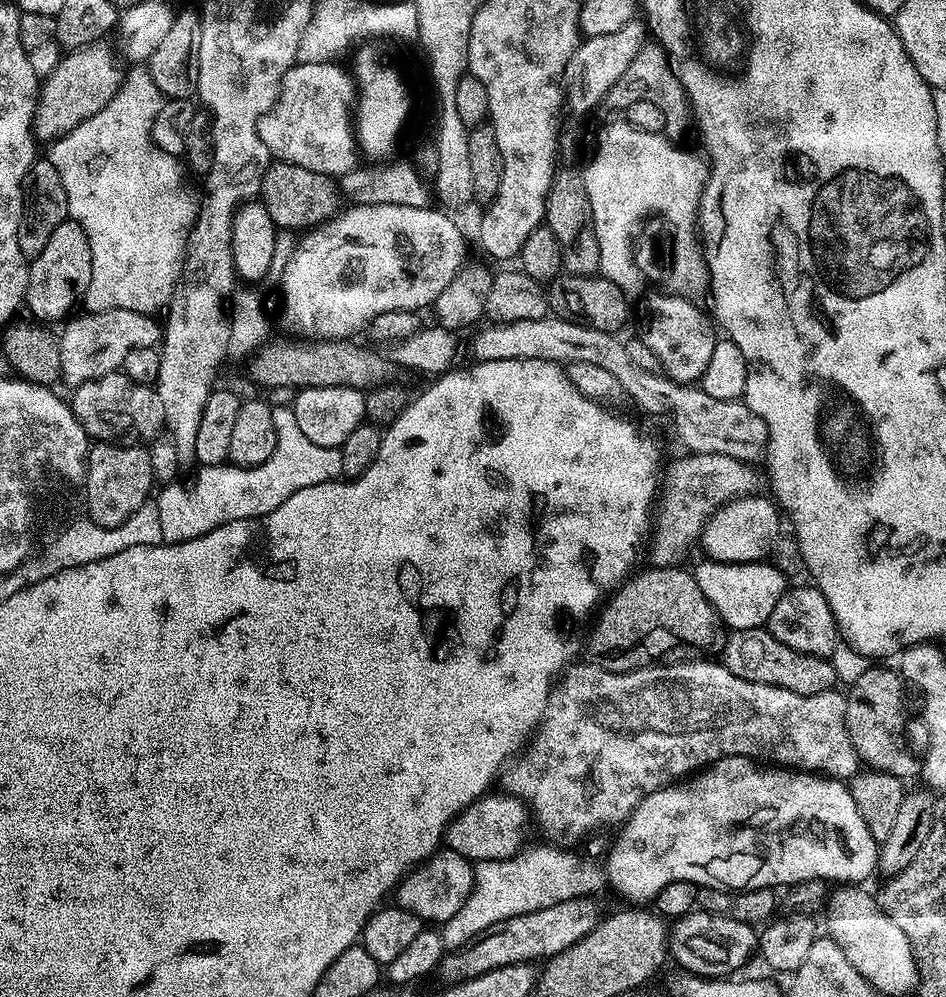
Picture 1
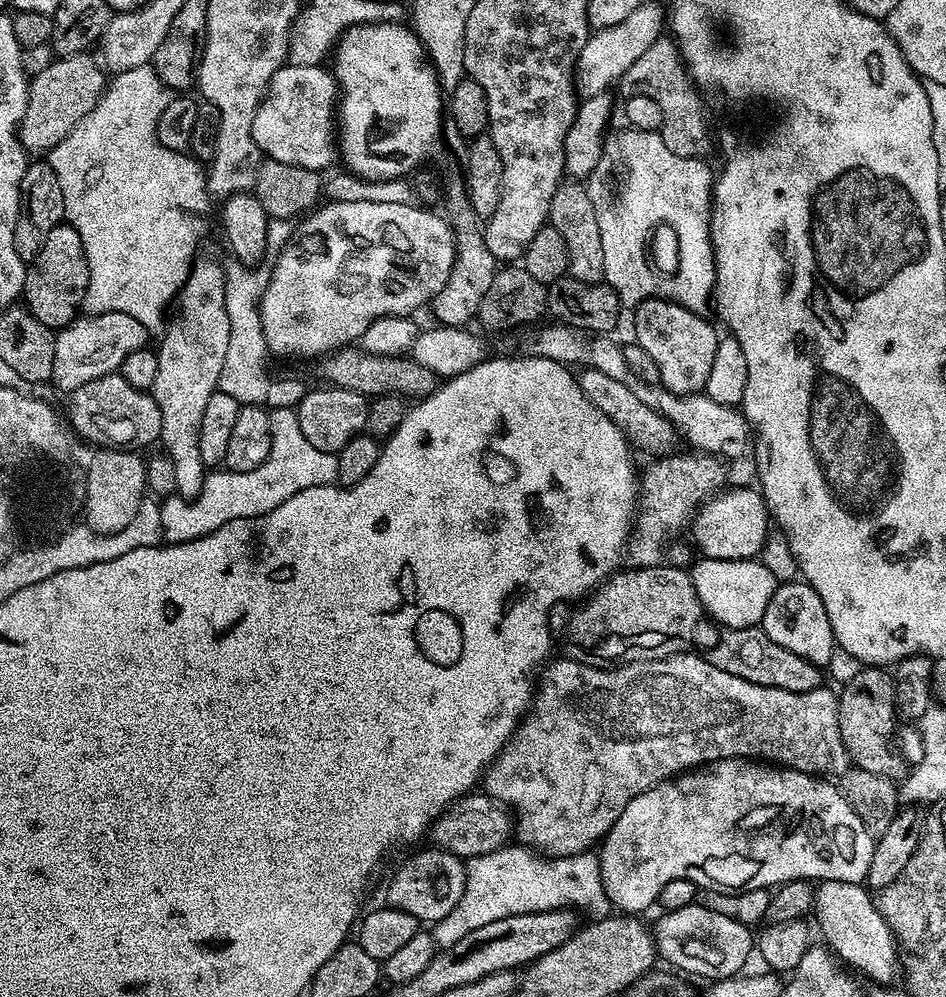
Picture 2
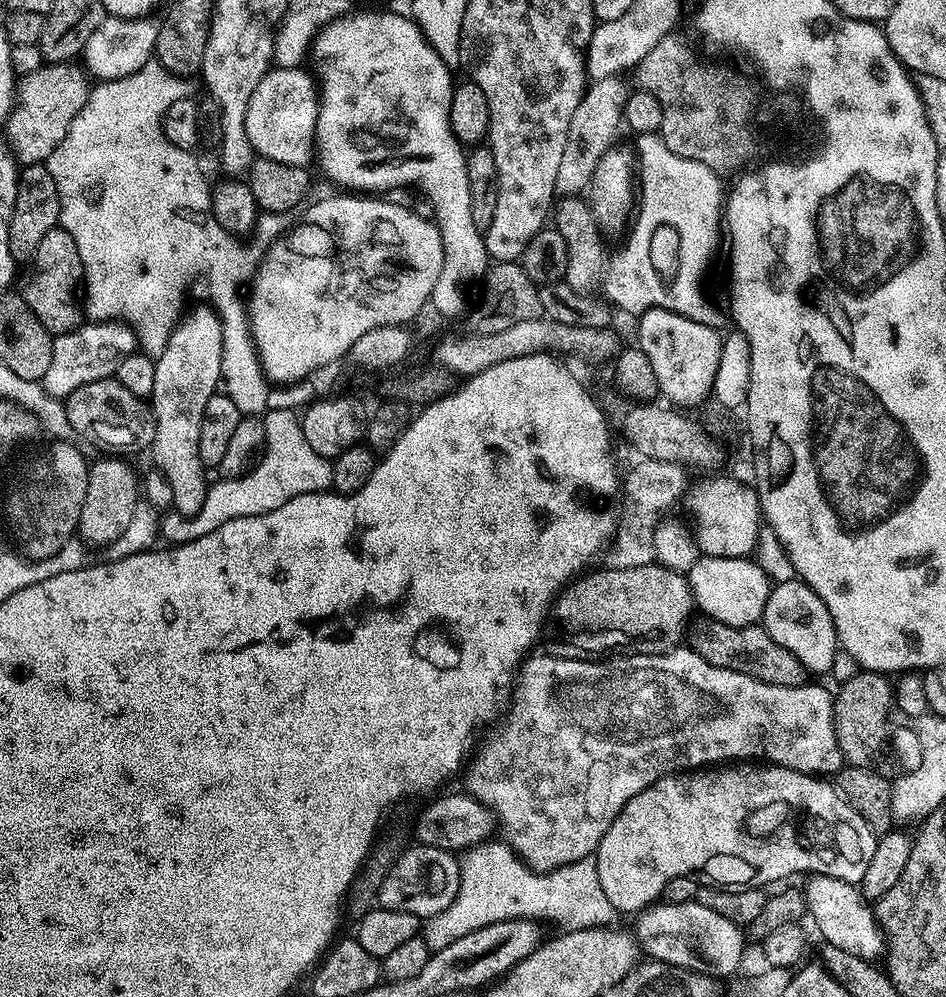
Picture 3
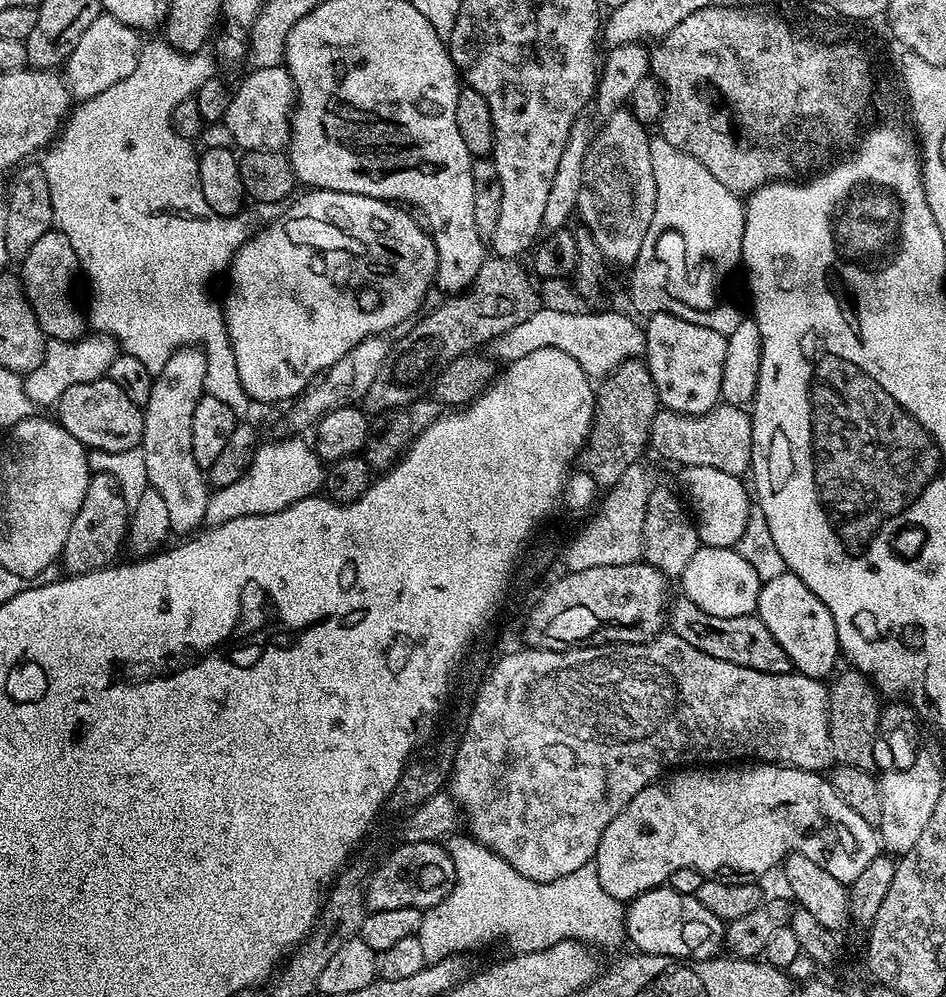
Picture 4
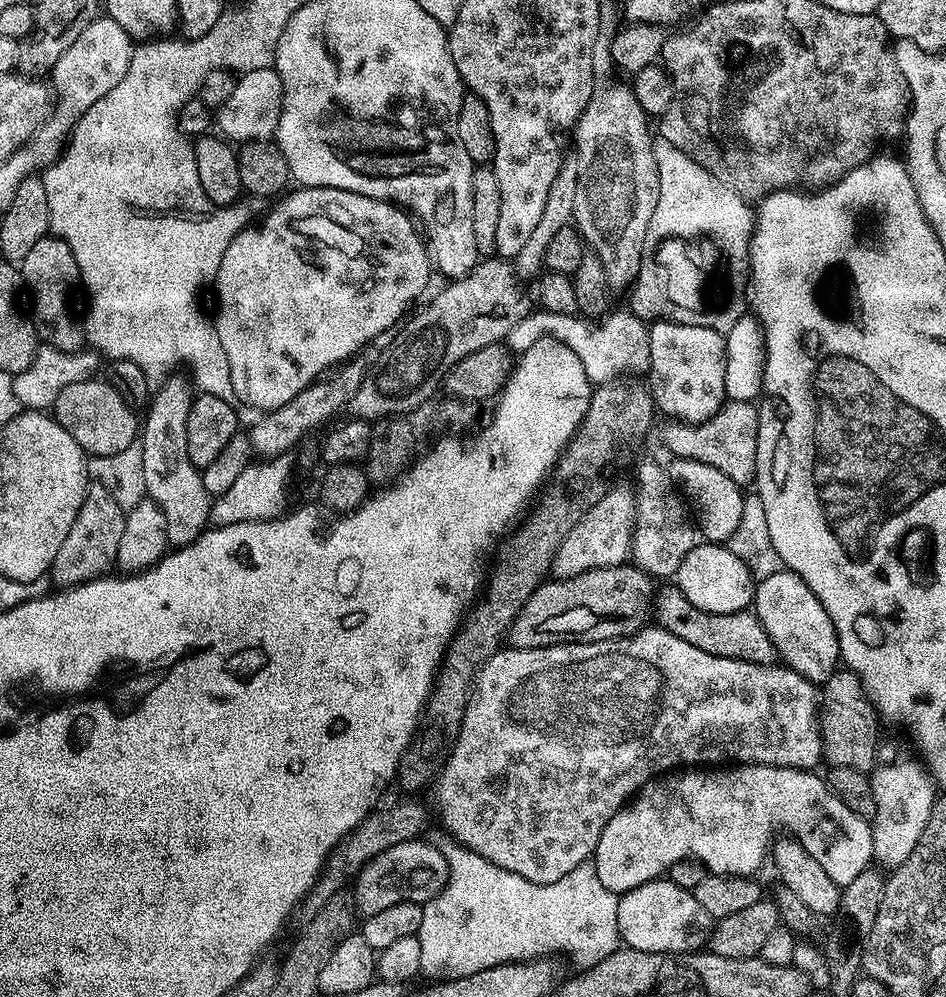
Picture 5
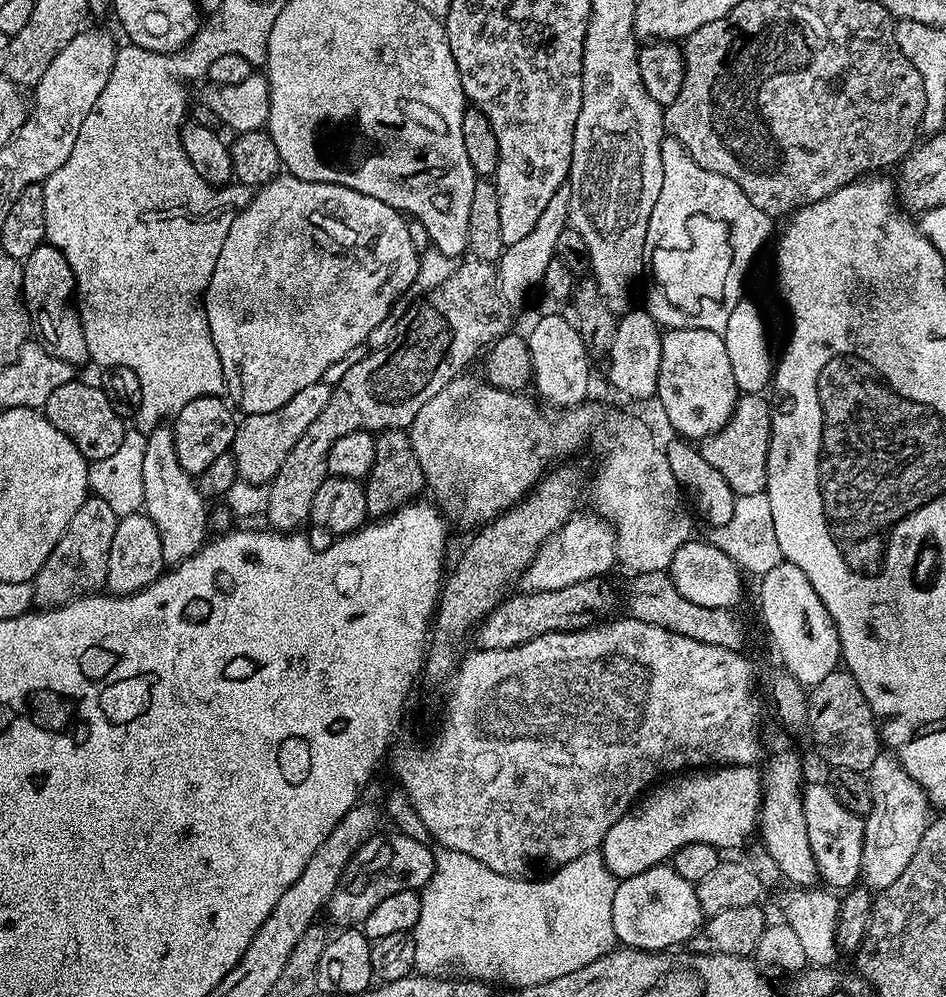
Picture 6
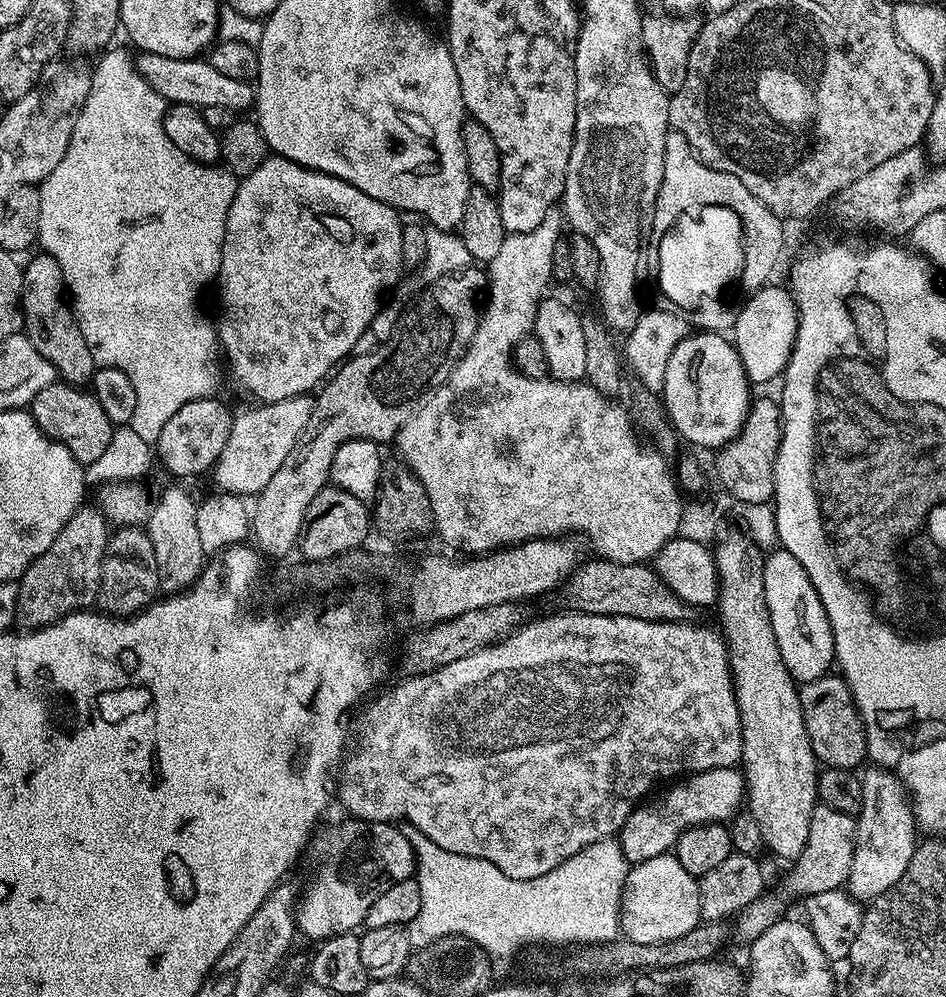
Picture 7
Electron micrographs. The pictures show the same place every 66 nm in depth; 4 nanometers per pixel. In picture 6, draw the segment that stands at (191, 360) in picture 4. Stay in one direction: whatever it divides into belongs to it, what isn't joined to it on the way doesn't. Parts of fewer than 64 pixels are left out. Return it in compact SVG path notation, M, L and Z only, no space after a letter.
M161 426L147 433L143 455L142 485L145 490L143 511L152 519L161 535L164 563L181 564L209 539L208 508L206 498L200 493L197 481L178 462L176 433L171 427Z

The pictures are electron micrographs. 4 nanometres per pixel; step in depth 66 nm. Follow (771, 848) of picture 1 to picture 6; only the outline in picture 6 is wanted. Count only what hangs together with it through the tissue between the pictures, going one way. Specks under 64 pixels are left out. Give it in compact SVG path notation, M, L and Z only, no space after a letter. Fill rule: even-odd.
M750 764L718 766L679 773L667 780L670 781L655 785L639 803L629 808L626 814L622 814L622 818L618 818L614 826L610 826L602 851L606 866L613 876L623 878L642 874L642 870L650 870L654 865L671 859L682 846L706 844L721 850L727 850L727 848L740 850L753 839L760 819L762 772L759 767ZM827 783L810 784L803 789L802 795L806 816L806 834L810 834L810 850L816 859L816 871L819 879L825 880L823 883L829 889L847 890L861 879L864 821L850 810L846 810L846 806L838 802L838 798L834 798L832 789Z

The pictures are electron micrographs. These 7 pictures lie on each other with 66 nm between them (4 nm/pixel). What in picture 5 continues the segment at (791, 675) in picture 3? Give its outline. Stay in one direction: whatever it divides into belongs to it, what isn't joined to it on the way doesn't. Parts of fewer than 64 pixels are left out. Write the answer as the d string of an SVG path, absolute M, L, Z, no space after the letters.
M675 583L665 584L668 585L654 596L654 620L656 616L655 623L674 634L674 638L682 638L682 642L690 642L690 646L698 646L698 650L706 650L706 654L714 654L718 658L734 658L751 664L771 664L777 659L774 642L770 642L770 634L766 634L755 611L710 614L706 610L698 610L698 606L694 606L694 602L690 602Z

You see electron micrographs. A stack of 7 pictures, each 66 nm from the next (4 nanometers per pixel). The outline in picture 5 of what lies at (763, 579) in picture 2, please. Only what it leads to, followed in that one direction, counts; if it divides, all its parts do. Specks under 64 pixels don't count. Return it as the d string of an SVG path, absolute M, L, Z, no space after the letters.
M700 542L682 558L674 583L677 588L698 606L710 614L734 614L745 611L754 600L754 577L743 561L728 546L720 542Z

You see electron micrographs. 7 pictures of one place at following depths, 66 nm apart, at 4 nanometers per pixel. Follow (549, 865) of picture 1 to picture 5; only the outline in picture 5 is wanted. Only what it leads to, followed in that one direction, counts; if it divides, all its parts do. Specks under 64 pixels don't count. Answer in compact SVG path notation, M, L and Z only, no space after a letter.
M435 827L427 829L426 839L438 849L442 858L446 858L448 881L433 900L424 904L422 926L418 933L422 946L420 970L425 977L429 976L429 981L462 978L499 964L536 962L541 959L539 956L556 956L559 952L572 956L577 964L575 967L583 970L593 968L621 947L618 896L602 884L595 863L574 866L574 870L570 870L566 878L558 878L558 882L535 884L510 870L502 870L502 866L494 866L494 862L482 858L482 854L474 854L474 850L459 844L443 827Z

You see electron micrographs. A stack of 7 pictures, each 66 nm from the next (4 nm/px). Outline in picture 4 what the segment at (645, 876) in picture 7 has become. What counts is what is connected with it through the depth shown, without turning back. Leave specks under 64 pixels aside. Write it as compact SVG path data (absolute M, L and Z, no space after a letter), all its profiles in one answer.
M667 886L635 896L624 913L624 931L636 952L646 952L649 956L673 956L675 960L685 962L719 957L725 947L725 927L725 921L710 914L696 895L687 896Z

